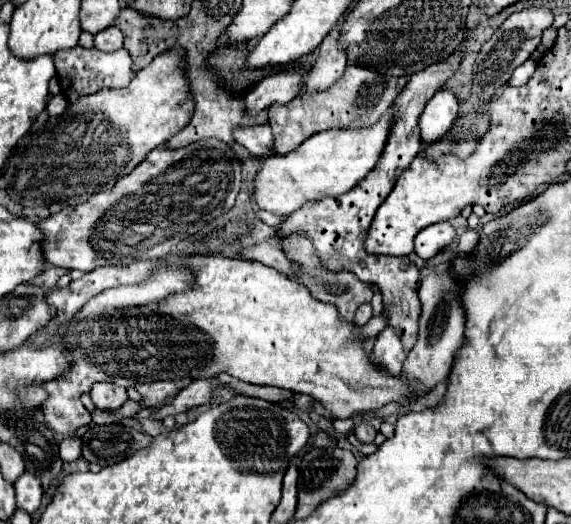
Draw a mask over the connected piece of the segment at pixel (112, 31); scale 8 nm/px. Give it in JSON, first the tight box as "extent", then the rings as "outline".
{"extent":[94,26,124,52],"outline":[[[108,26],[94,36],[94,46],[98,46],[104,52],[114,52],[122,48],[122,40],[124,40],[122,32],[116,26]]]}

